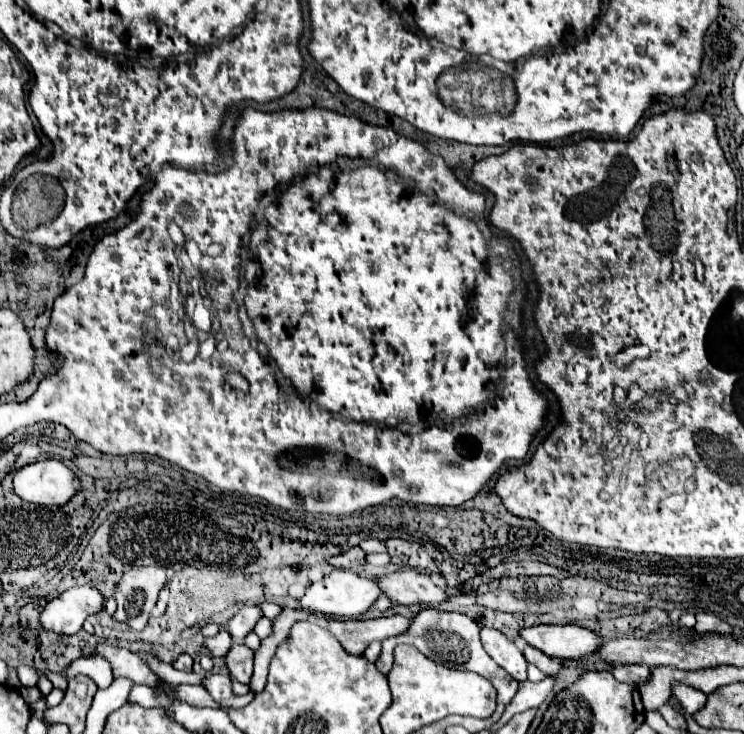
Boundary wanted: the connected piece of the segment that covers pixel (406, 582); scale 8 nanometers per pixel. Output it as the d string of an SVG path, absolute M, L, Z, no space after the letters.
M404 569L384 575L378 579L378 585L384 595L388 595L394 603L400 605L412 605L412 603L436 605L450 599L452 595L448 587L440 589L428 575L418 573L416 569Z

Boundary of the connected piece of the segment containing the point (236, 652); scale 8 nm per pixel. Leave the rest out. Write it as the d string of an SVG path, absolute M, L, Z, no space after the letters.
M234 643L230 647L230 651L224 657L228 673L232 679L248 685L250 683L250 675L252 675L252 661L254 661L254 651L248 649L242 643Z

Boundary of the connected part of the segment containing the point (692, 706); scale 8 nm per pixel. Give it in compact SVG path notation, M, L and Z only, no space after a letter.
M676 685L674 687L674 697L680 701L682 709L688 715L694 715L696 711L700 711L706 703L706 695L702 691L696 691L692 687L684 687L684 685Z

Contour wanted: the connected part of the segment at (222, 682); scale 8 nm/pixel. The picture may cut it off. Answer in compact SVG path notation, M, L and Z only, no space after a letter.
M210 675L206 679L202 679L200 683L208 693L210 697L222 707L222 709L234 709L240 703L240 697L236 697L232 693L232 683L230 683L230 677L228 675Z

